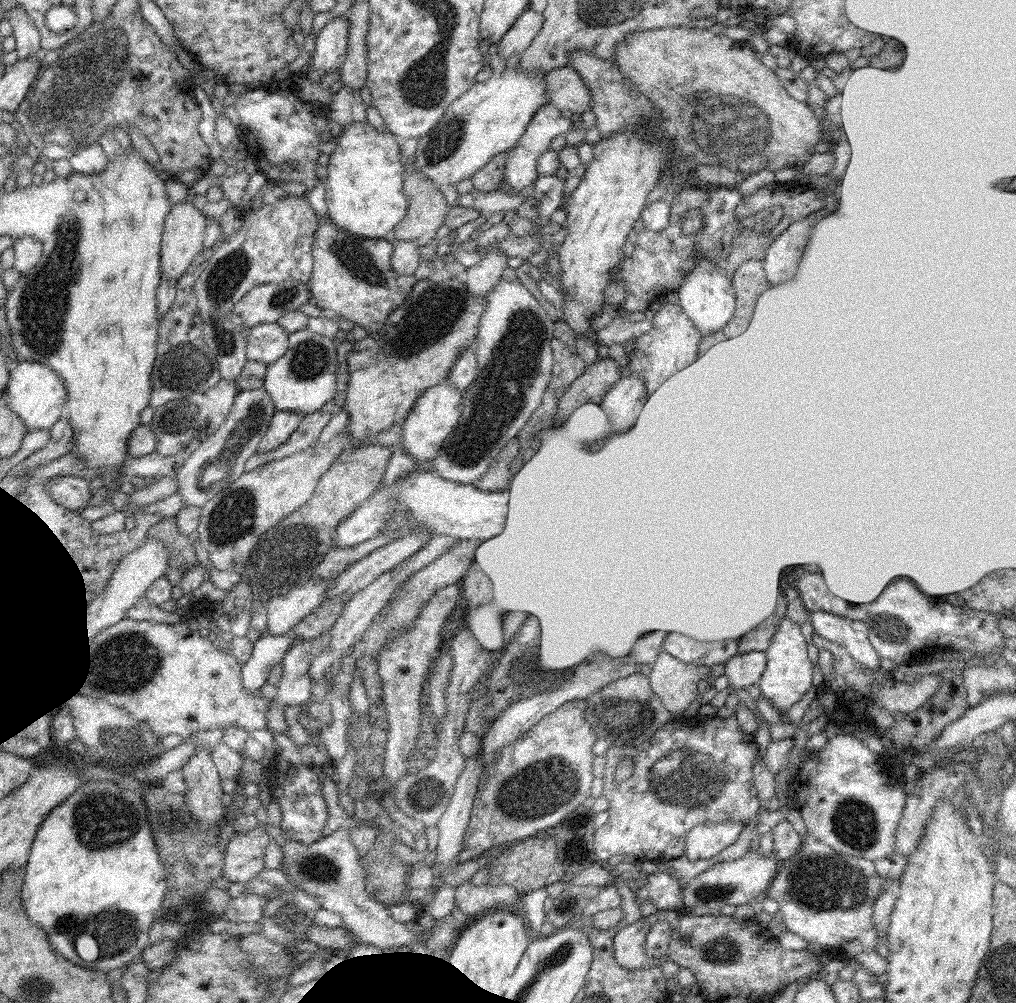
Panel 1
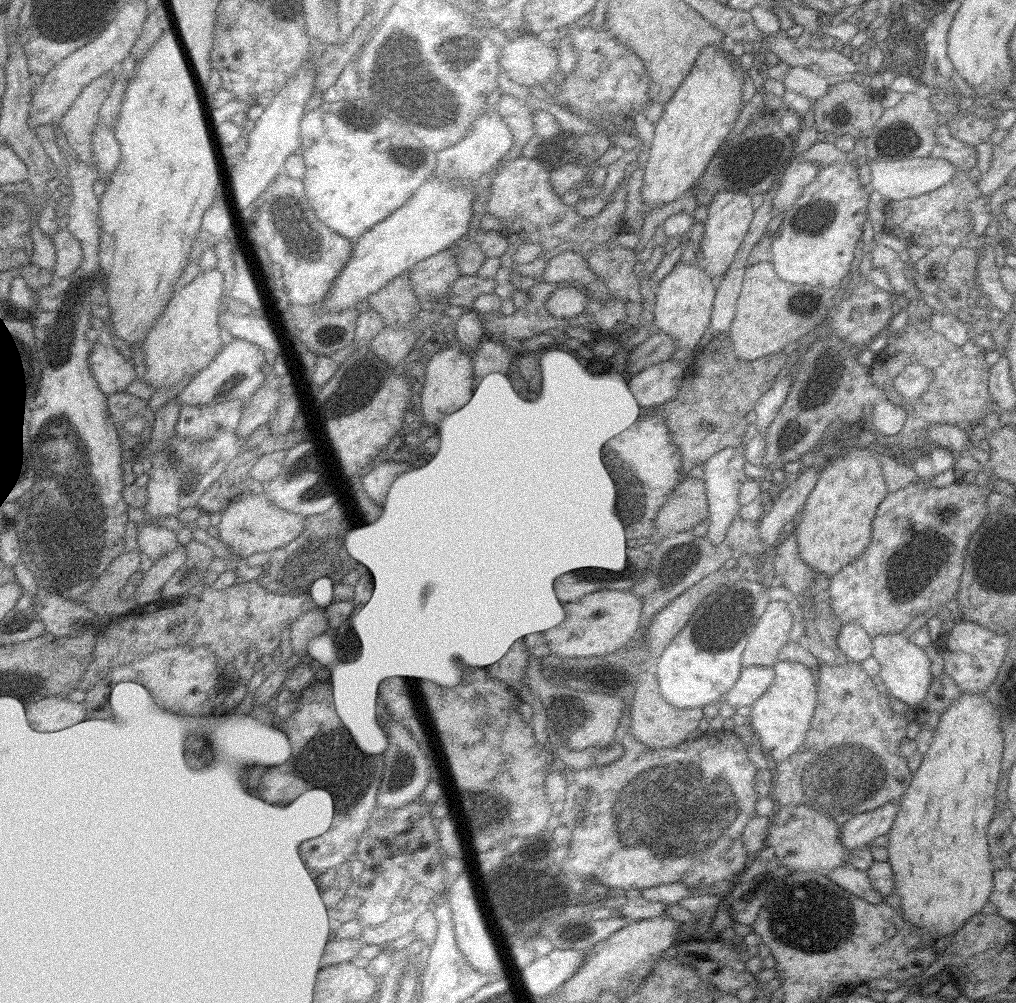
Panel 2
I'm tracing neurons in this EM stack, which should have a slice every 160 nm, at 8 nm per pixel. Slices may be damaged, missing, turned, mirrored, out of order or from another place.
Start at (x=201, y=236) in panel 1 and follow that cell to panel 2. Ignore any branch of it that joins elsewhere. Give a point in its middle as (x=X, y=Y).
(x=187, y=340)

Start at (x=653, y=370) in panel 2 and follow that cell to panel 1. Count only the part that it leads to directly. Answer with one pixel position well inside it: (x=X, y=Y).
(x=625, y=406)

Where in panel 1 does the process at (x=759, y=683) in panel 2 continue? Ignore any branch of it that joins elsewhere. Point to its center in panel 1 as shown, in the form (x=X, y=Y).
(x=743, y=671)

